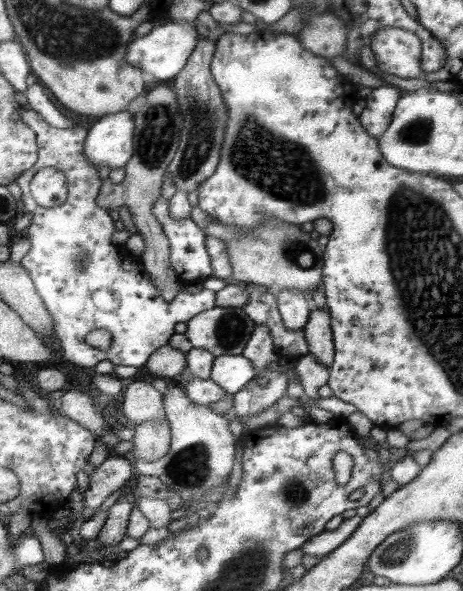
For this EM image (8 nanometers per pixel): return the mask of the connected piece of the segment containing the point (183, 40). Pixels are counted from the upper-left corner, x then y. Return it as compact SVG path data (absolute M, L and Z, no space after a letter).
M156 22L153 30L148 34L133 39L127 45L125 60L146 73L152 73L158 81L168 81L168 79L174 79L187 65L198 37L194 22Z

